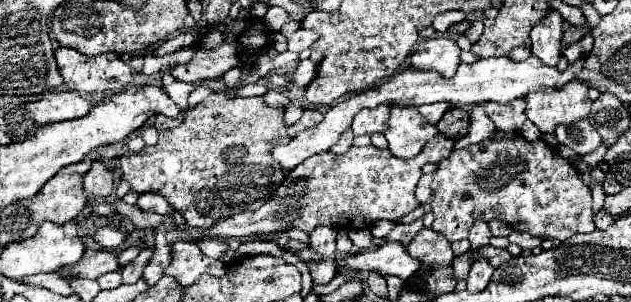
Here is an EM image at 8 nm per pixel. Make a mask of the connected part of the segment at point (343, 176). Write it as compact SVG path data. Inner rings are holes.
M438 133L422 153L414 159L396 159L390 151L368 147L352 147L344 155L326 151L306 159L294 167L286 181L276 189L274 197L256 211L242 211L228 219L218 221L212 229L204 231L210 237L264 237L298 227L310 233L318 225L330 225L336 229L366 229L378 219L398 221L402 215L420 207L414 197L414 189L422 177L424 163L438 163L454 151L456 139Z

